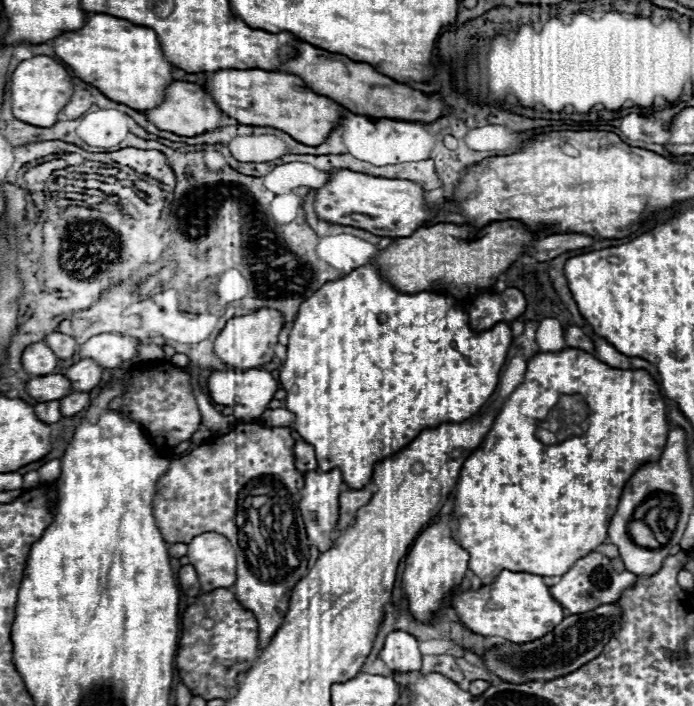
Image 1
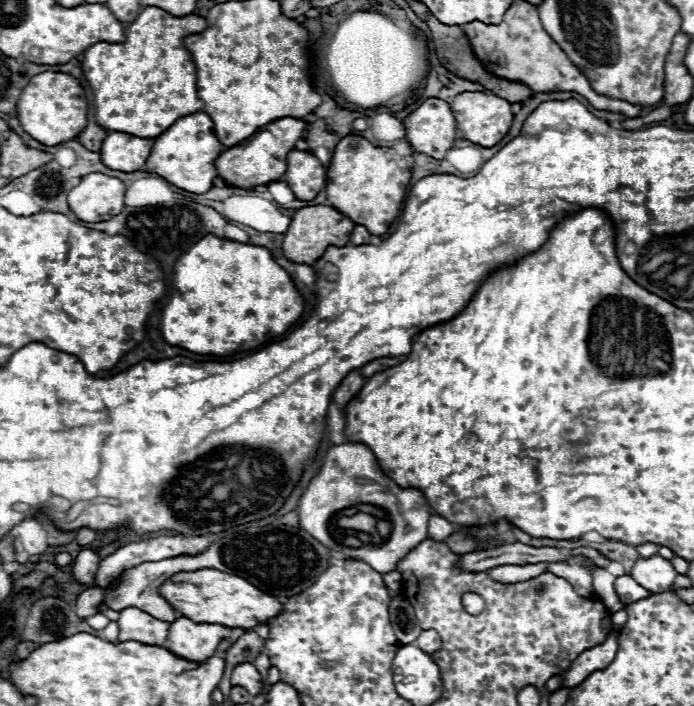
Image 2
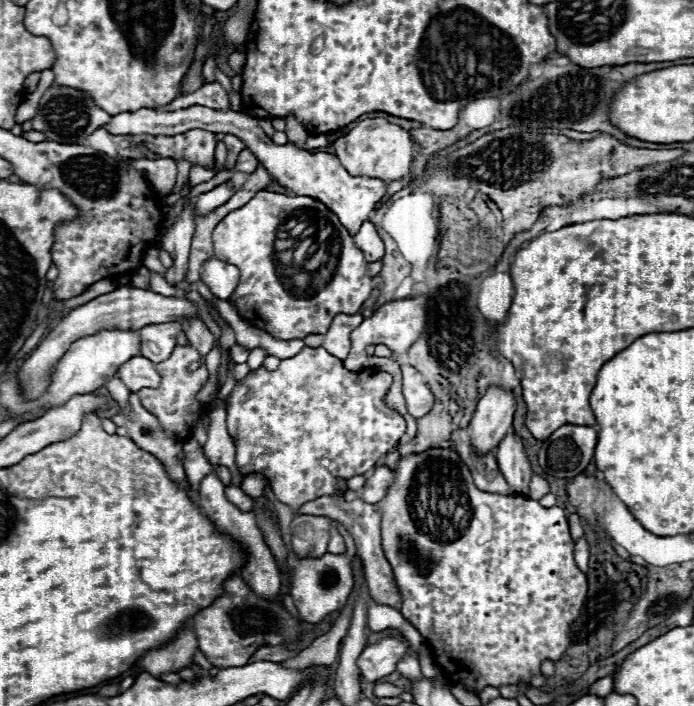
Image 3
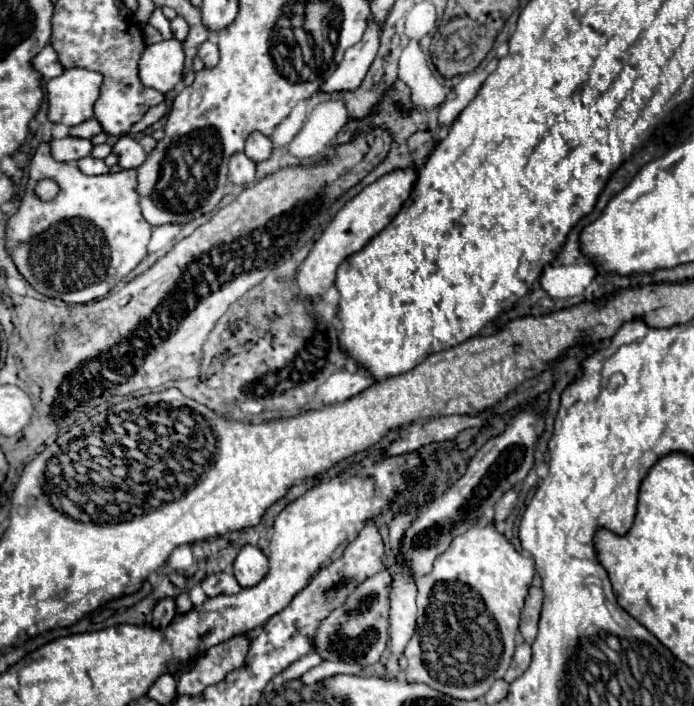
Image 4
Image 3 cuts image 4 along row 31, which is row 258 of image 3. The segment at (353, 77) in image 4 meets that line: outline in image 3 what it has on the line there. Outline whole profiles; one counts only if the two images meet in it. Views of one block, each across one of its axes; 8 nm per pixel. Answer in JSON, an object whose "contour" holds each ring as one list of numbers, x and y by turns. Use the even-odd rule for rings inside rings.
{"contour":[[364,222,358,234,354,236,354,244,364,252,368,262,376,262,384,256,384,242,378,236,378,230,372,222]]}

